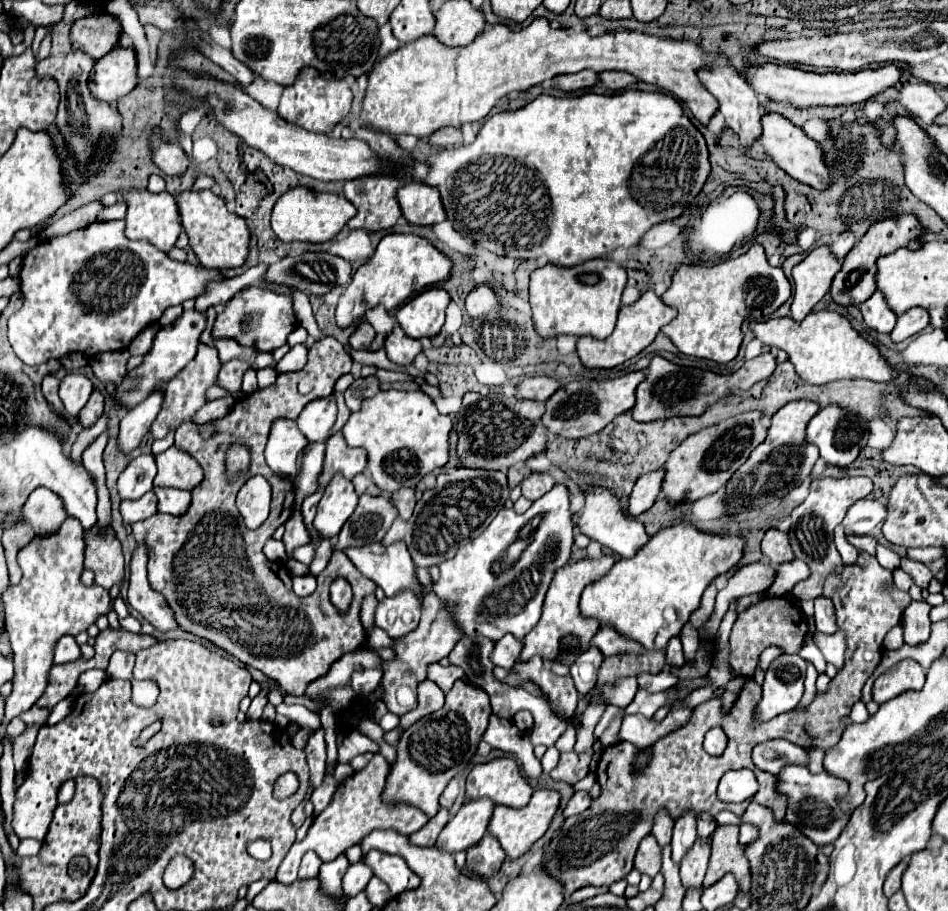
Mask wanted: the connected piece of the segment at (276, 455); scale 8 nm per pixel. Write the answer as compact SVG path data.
M275 419L269 431L269 441L265 447L267 465L281 477L295 477L297 455L307 445L305 435L297 429L293 419Z

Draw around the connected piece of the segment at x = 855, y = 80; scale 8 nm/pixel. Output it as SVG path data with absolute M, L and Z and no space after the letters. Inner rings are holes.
M761 63L761 65L747 65L745 69L747 81L757 93L767 95L771 101L781 101L781 103L791 103L795 107L817 107L817 105L853 105L861 103L887 87L893 87L901 75L903 69L897 65L881 65L879 69L861 69L857 73L809 73L801 71L799 67L793 65L777 65L777 63Z

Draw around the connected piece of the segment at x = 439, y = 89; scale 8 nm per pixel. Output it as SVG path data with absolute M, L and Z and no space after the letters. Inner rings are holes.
M545 17L533 19L533 23L523 29L499 23L465 47L449 47L429 33L373 65L361 119L373 131L429 137L441 127L459 129L463 123L481 121L491 107L511 91L525 91L561 73L591 69L595 73L627 71L645 83L657 85L685 101L691 113L707 125L717 111L717 99L697 79L701 65L705 65L703 51L693 41L663 39L635 31L615 31L593 37L587 29L579 33L569 33L565 27L555 29ZM503 57L513 57L513 63Z

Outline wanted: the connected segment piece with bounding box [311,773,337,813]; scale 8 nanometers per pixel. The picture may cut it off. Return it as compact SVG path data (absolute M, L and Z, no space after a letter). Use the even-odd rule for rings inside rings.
M327 773L323 785L317 787L313 791L313 795L311 795L311 803L315 805L315 813L321 813L331 803L335 789L337 789L337 781L335 781L335 777L331 773Z

